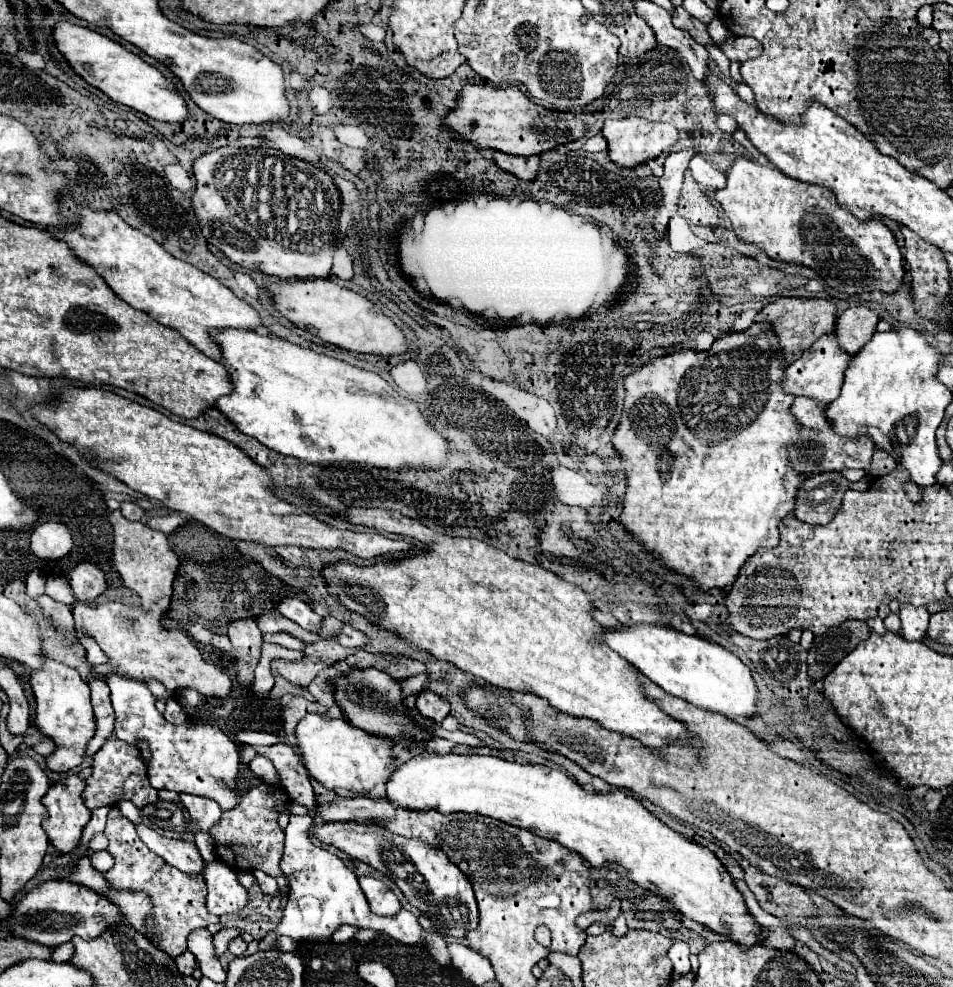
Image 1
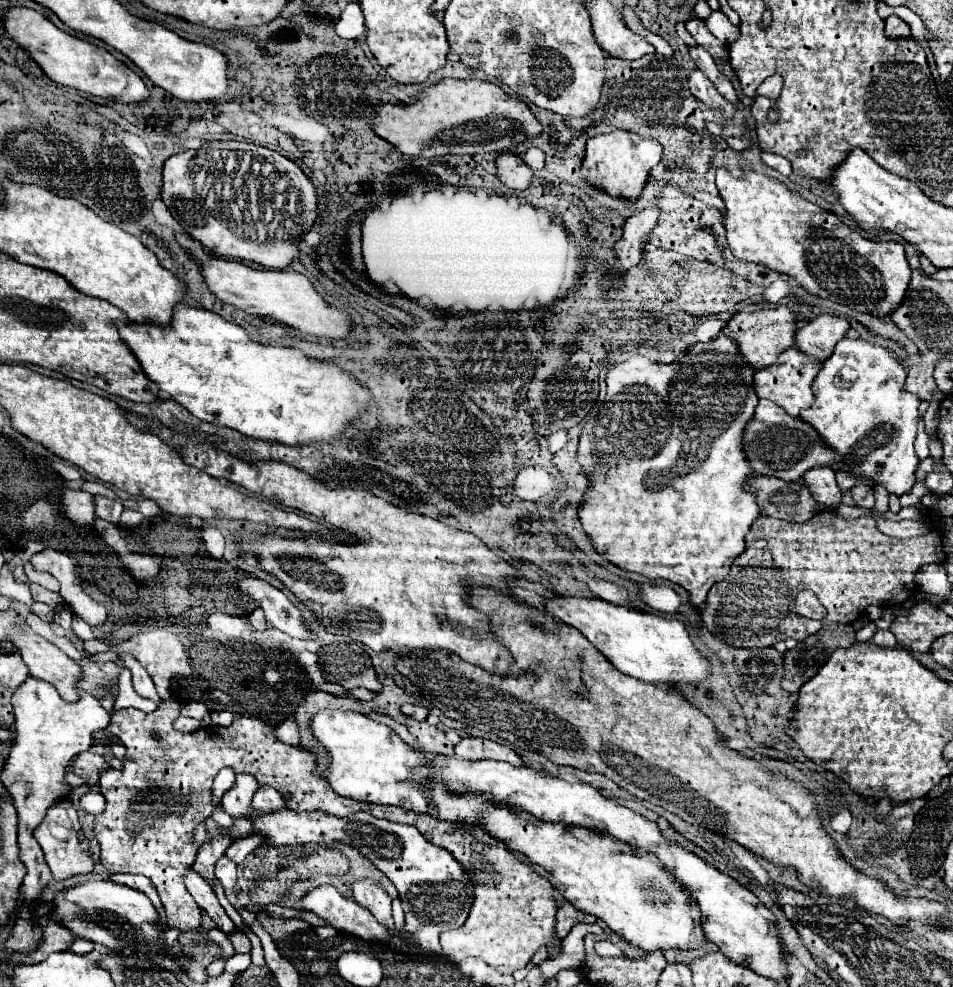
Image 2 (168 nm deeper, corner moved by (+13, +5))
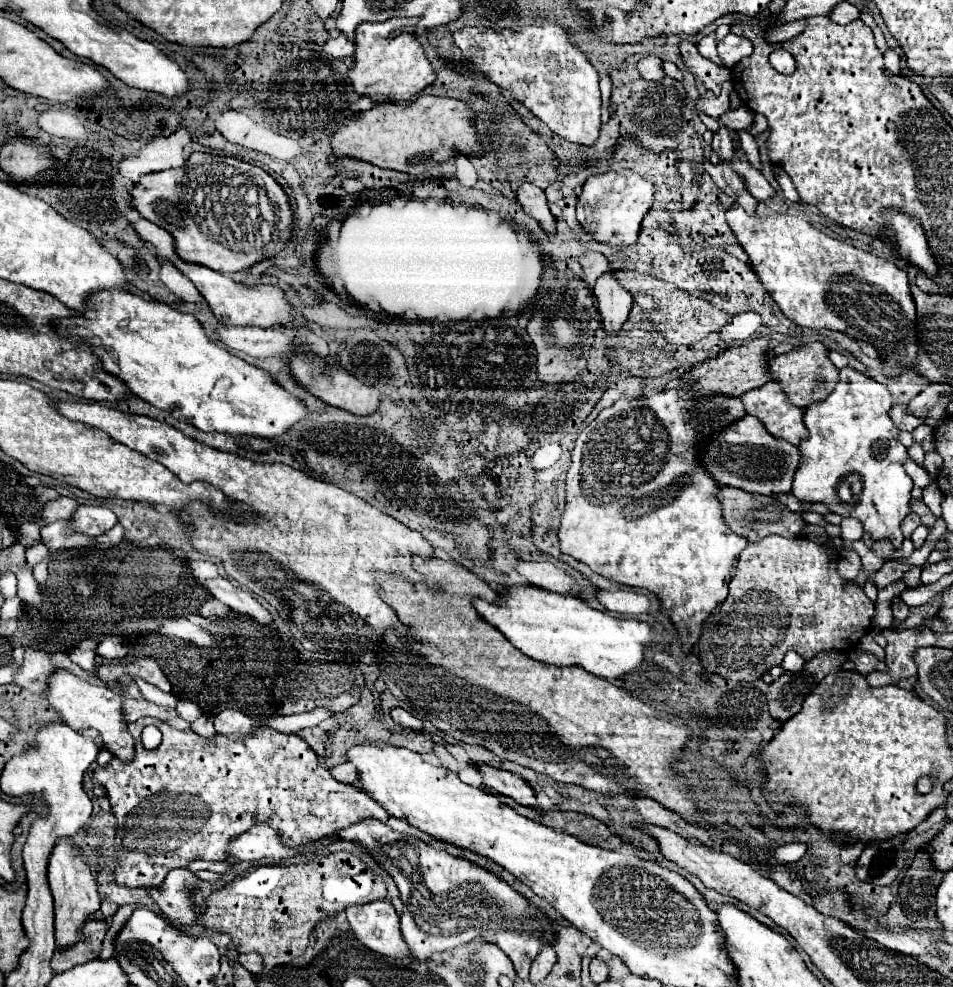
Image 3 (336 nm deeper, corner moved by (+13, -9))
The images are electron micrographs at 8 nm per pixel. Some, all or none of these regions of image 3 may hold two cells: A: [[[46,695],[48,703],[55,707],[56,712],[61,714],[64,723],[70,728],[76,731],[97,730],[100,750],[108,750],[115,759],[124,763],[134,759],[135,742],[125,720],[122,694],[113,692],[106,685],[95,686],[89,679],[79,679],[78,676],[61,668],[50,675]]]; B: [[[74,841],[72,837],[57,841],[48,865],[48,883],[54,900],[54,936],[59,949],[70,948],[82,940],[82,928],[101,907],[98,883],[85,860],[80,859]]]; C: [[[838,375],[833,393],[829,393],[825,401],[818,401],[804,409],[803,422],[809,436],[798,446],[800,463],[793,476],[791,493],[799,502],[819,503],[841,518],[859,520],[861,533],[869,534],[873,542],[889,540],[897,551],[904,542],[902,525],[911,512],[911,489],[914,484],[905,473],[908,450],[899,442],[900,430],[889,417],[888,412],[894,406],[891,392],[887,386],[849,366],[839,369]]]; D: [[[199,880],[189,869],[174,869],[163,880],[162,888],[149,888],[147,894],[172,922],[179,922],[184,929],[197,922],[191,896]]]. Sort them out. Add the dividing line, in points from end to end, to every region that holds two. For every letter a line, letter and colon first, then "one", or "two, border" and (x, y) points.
A: one
B: one
C: one
D: one

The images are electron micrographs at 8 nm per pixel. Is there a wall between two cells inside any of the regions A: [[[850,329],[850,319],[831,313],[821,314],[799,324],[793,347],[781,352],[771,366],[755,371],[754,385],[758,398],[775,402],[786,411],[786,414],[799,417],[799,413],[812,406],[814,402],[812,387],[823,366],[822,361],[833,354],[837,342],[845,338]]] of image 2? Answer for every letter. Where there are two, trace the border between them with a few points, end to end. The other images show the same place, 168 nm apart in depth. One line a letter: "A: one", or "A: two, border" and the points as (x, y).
A: two, border (793, 345), (807, 353), (821, 361)

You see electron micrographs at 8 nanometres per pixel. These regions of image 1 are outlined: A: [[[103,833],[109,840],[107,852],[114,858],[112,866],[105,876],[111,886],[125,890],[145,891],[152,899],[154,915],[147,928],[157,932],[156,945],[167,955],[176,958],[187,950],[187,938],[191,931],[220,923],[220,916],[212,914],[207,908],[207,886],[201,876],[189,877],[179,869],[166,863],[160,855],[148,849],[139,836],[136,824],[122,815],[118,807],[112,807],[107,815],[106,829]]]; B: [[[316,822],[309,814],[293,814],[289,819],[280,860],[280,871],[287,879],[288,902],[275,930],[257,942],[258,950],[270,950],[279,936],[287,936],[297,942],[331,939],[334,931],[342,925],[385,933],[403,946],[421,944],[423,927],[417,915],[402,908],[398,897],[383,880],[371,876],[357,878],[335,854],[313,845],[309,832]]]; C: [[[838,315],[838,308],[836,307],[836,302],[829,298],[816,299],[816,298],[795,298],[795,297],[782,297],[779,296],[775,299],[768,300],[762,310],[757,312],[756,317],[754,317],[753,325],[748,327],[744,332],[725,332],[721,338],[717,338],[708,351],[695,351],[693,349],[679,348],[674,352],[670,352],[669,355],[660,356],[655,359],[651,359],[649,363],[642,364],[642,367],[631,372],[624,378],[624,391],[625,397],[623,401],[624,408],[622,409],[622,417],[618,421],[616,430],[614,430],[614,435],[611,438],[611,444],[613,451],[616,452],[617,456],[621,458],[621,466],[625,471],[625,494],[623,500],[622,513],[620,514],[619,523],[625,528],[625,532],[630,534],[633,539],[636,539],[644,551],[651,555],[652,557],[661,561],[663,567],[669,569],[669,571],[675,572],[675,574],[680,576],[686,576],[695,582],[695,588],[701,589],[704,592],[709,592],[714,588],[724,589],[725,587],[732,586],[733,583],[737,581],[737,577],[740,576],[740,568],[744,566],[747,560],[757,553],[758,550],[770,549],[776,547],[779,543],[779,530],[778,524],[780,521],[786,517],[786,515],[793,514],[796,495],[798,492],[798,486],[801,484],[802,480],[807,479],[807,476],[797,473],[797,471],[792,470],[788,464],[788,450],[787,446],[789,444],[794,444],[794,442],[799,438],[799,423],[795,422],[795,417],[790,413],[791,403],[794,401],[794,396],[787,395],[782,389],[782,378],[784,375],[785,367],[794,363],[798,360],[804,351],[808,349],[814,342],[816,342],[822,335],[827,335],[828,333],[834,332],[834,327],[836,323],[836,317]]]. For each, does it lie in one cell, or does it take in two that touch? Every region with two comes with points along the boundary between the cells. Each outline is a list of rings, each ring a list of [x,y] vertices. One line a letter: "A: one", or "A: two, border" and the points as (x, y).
A: one
B: two, border (357, 878), (359, 887), (369, 907), (374, 912), (392, 917), (402, 909)
C: two, border (753, 324), (763, 322), (771, 328), (777, 338), (782, 359), (786, 366)

